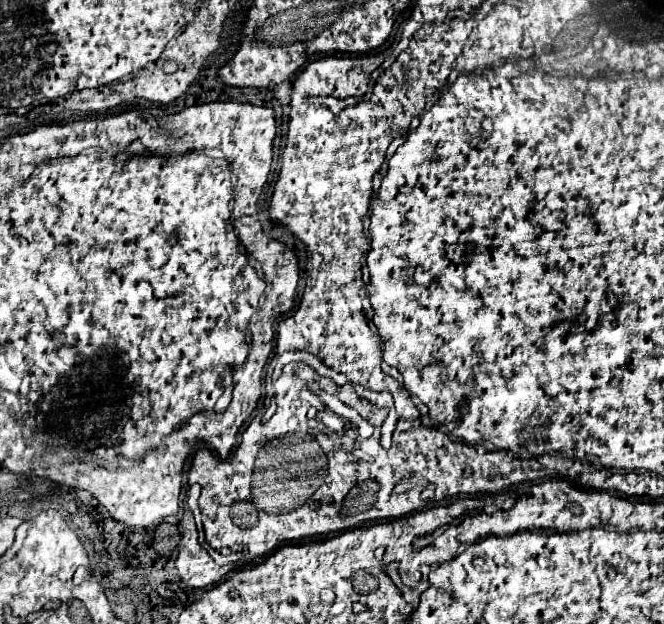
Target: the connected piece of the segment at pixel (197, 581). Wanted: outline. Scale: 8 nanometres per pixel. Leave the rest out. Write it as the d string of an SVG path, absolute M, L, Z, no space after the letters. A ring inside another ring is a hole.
M200 535L196 547L184 545L176 557L176 569L180 579L190 587L208 587L222 579L224 573L230 571L228 565L218 565L206 547L200 545Z

